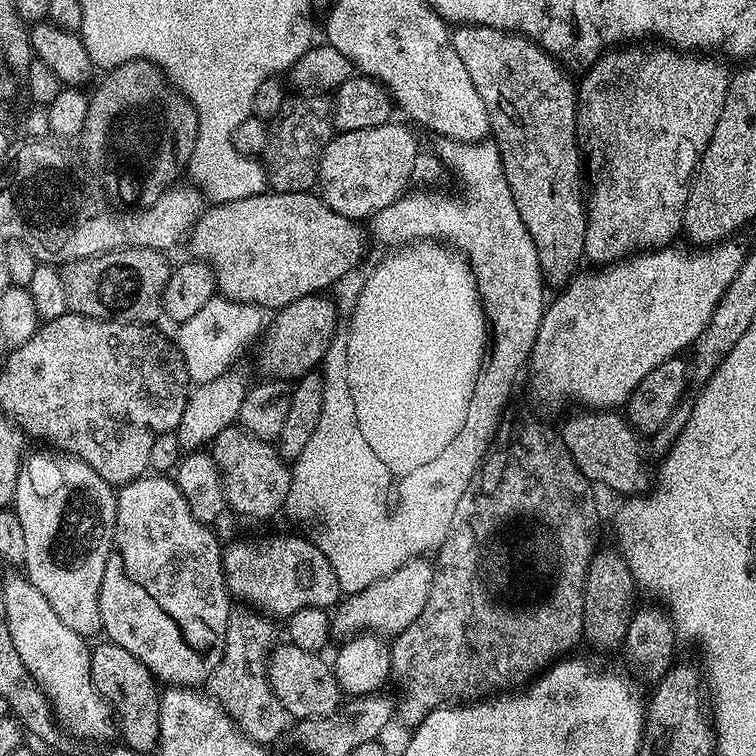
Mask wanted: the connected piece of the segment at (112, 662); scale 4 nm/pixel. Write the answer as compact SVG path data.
M111 642L103 643L92 648L94 686L112 705L118 717L118 732L123 743L142 754L155 753L160 743L161 689L158 681L146 665L130 654L130 650L122 650L122 646Z

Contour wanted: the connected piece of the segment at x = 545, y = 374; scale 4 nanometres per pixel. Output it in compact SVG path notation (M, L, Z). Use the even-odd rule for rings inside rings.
M729 238L719 244L711 246L692 246L688 248L676 248L677 246L665 246L662 248L653 248L643 252L637 252L623 260L617 260L614 264L605 264L597 267L596 272L581 271L572 277L567 284L563 285L560 297L549 303L543 309L540 318L540 329L536 335L536 345L532 348L530 357L530 369L532 368L532 392L544 404L549 404L552 408L560 408L563 404L568 404L573 400L576 406L583 406L588 410L616 410L621 406L627 405L632 391L638 384L662 362L666 362L672 356L680 356L683 348L691 349L698 337L706 330L718 302L726 294L730 282L738 274L740 268L744 265L746 257L746 248L740 244L735 244L735 239Z

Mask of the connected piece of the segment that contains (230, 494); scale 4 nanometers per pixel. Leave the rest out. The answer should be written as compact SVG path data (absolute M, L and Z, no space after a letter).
M233 426L216 436L210 451L224 479L224 498L231 511L233 508L238 515L249 516L252 520L268 520L284 512L284 503L290 494L292 469L275 443L259 440L245 432L243 427Z

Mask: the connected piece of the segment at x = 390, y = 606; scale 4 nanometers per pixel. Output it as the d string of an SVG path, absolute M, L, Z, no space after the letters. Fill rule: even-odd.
M428 558L408 560L398 570L370 582L366 590L345 595L335 605L331 613L331 631L340 638L351 638L357 634L379 634L385 638L395 638L406 630L406 626L416 623L418 614L430 598L430 590L436 573L433 561Z

